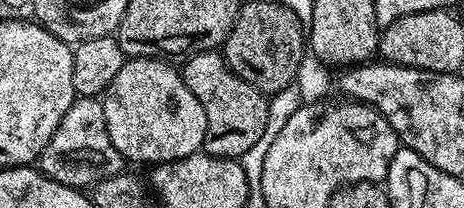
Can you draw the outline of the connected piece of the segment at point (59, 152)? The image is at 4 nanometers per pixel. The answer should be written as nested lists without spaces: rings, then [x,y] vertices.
[[[77,97],[62,115],[62,123],[50,135],[46,147],[38,158],[38,168],[50,179],[71,189],[91,190],[102,179],[118,175],[126,162],[124,156],[110,143],[110,131],[106,131],[106,111],[100,97]]]

